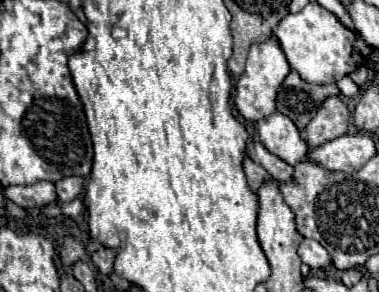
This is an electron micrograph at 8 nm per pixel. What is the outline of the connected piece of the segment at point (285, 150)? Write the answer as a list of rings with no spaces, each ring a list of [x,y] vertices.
[[[273,112],[267,118],[257,122],[257,136],[259,136],[259,142],[269,152],[273,152],[275,156],[279,156],[291,166],[301,162],[309,150],[307,144],[301,140],[299,130],[291,122],[291,118],[279,112]]]

